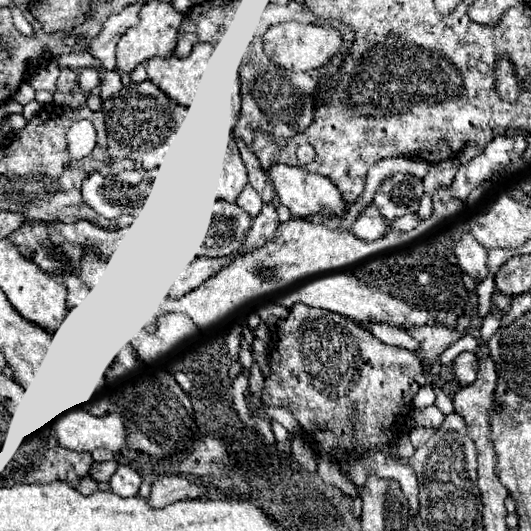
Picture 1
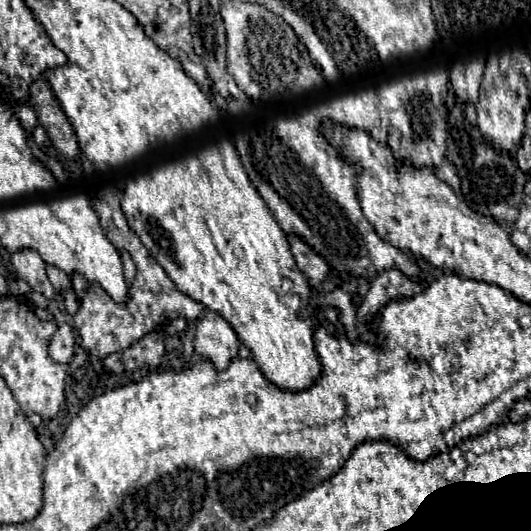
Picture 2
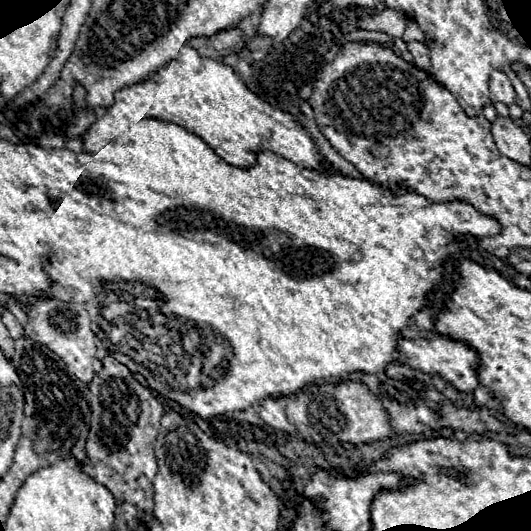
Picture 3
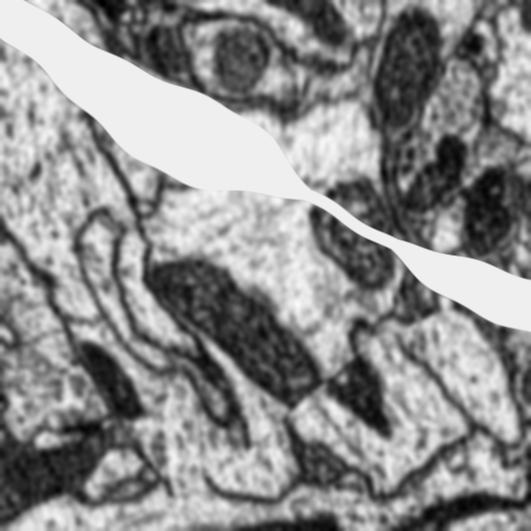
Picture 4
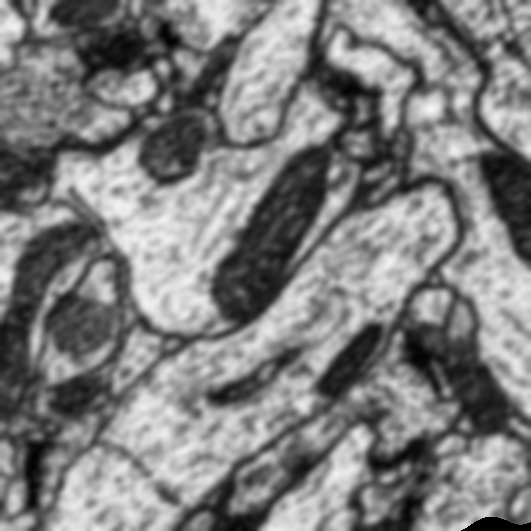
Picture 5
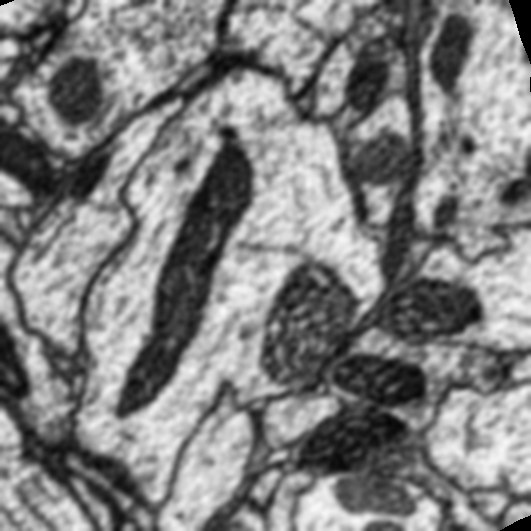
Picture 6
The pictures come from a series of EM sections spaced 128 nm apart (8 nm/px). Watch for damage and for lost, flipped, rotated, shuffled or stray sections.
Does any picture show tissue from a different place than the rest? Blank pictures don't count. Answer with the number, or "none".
1

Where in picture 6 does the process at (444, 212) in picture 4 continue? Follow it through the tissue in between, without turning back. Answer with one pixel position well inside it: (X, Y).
(286, 420)

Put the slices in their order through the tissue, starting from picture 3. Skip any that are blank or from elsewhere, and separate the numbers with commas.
3, 6, 4, 5, 2

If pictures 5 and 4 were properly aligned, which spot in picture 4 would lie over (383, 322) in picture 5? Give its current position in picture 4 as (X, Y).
(129, 406)

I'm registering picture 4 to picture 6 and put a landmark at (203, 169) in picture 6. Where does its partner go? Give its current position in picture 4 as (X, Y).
(156, 298)

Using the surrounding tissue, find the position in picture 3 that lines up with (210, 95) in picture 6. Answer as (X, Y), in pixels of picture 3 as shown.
(384, 237)

